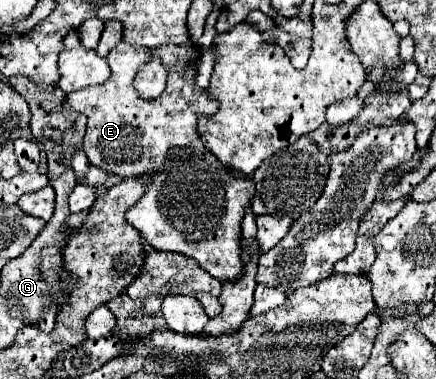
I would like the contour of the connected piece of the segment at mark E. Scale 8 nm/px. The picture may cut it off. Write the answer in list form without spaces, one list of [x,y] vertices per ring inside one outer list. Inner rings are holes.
[[[120,42],[114,50],[108,54],[108,64],[112,70],[112,76],[100,84],[82,88],[78,92],[68,94],[68,102],[74,110],[88,116],[88,128],[84,136],[84,152],[92,166],[108,170],[110,174],[122,176],[122,178],[138,178],[142,174],[150,174],[150,190],[142,196],[142,200],[126,212],[126,220],[140,230],[140,234],[146,238],[146,242],[154,250],[162,252],[178,252],[184,256],[194,258],[208,274],[212,274],[218,280],[230,280],[242,276],[242,260],[240,260],[240,222],[244,218],[246,204],[254,198],[254,182],[250,178],[240,180],[232,178],[228,168],[210,154],[198,142],[198,118],[212,116],[218,110],[218,102],[212,100],[206,92],[196,90],[194,76],[196,66],[200,60],[200,48],[194,44],[188,46],[158,46],[158,48],[134,48],[132,44]],[[146,58],[160,58],[164,68],[168,70],[168,82],[166,90],[156,100],[142,100],[136,92],[132,80],[138,74],[140,66],[146,62]]]

